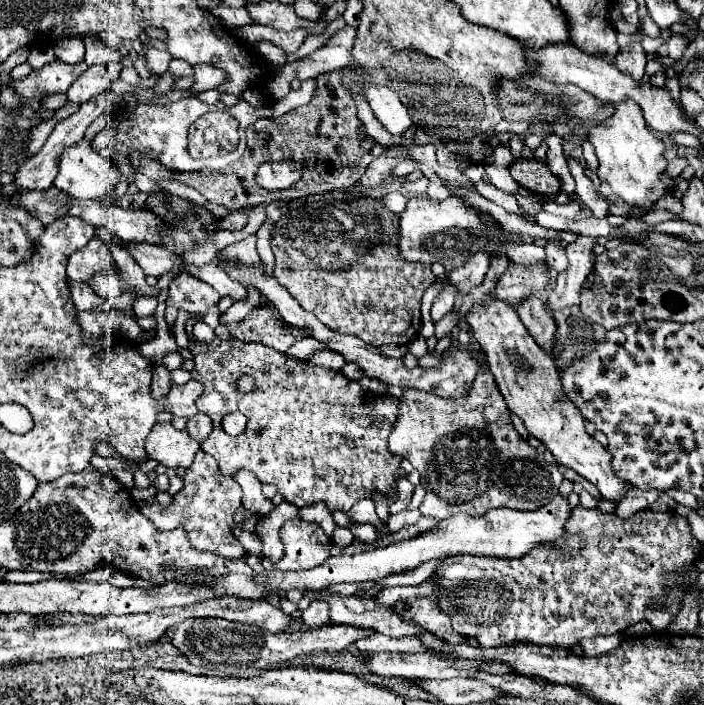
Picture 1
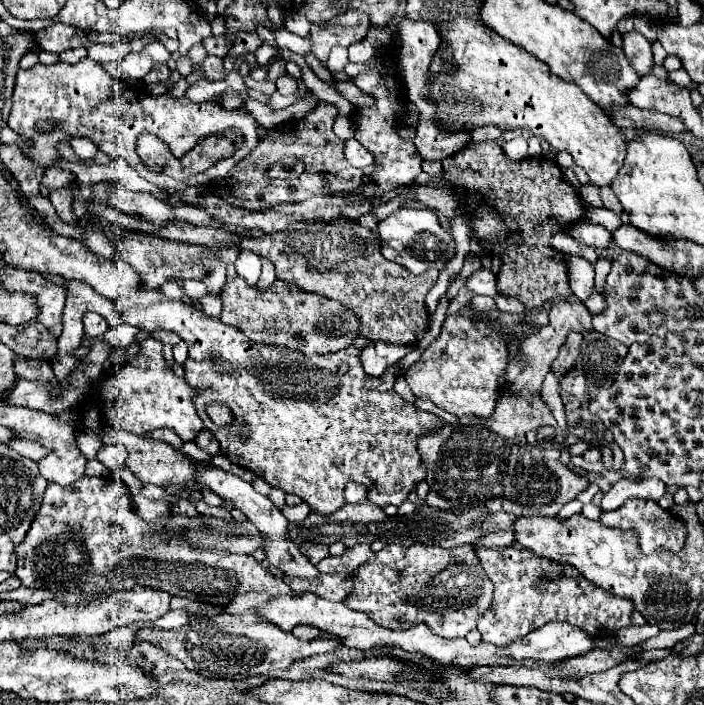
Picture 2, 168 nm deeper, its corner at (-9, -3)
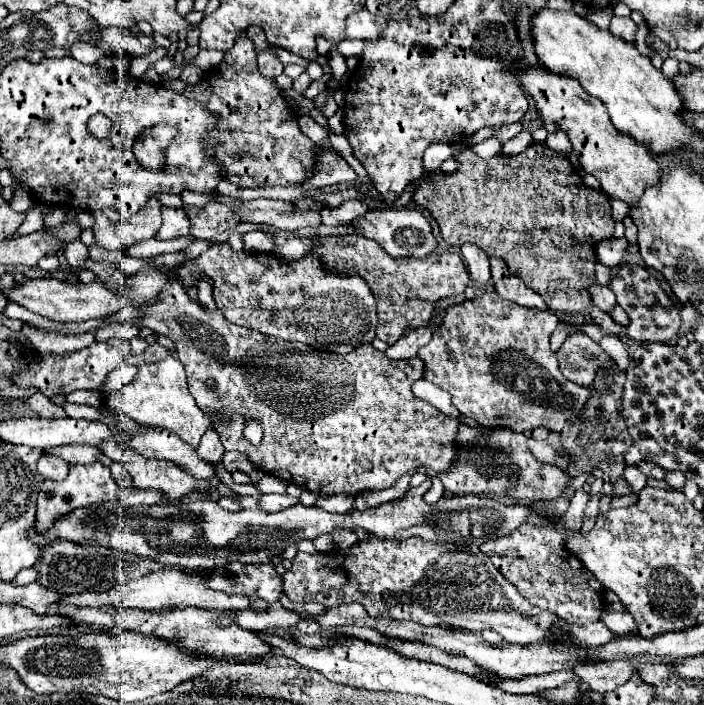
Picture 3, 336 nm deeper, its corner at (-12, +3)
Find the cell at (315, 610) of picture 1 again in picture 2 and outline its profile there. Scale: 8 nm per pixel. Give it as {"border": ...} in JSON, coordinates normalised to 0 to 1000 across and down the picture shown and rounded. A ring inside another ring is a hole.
{"border":[[[422,888],[422,891],[416,891],[416,899],[425,908],[445,908],[456,899],[456,894],[450,894],[450,888]]]}

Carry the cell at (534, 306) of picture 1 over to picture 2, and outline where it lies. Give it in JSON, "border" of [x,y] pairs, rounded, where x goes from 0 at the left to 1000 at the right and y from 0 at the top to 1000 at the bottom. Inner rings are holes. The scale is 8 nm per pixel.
{"border":[[[810,471],[794,496],[794,505],[786,511],[783,516],[783,528],[788,533],[800,533],[814,516],[817,516],[817,505],[822,504],[828,475],[820,471]]]}

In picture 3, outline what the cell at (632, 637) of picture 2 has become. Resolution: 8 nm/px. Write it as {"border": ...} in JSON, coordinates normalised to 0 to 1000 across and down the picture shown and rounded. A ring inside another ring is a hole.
{"border":[[[858,868],[852,879],[872,896],[872,899],[892,899],[903,894],[903,882],[892,868]]]}

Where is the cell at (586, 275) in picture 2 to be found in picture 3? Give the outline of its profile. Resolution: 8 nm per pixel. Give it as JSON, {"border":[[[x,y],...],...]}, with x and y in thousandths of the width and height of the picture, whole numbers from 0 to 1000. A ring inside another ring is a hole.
{"border":[[[844,403],[838,409],[838,417],[844,423],[844,434],[849,434],[858,443],[866,443],[875,434],[875,420],[872,420],[872,414],[866,409],[858,409],[852,403]]]}

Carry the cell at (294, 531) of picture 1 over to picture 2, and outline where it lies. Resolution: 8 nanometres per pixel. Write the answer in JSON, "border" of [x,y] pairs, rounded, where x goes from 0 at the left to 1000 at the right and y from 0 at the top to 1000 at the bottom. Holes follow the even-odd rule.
{"border":[[[439,769],[436,774],[428,774],[428,777],[436,777],[436,780],[428,780],[445,800],[453,800],[459,791],[467,789],[467,774],[464,772],[447,772],[447,769]]]}

